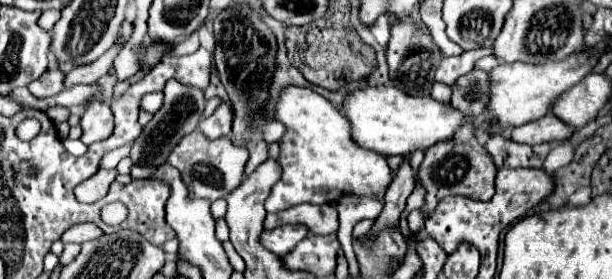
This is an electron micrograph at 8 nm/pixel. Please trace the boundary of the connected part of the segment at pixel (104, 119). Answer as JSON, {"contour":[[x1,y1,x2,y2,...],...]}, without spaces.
{"contour":[[91,101,81,115,81,141,91,145,95,141,107,139,113,133,113,113,107,101]]}

